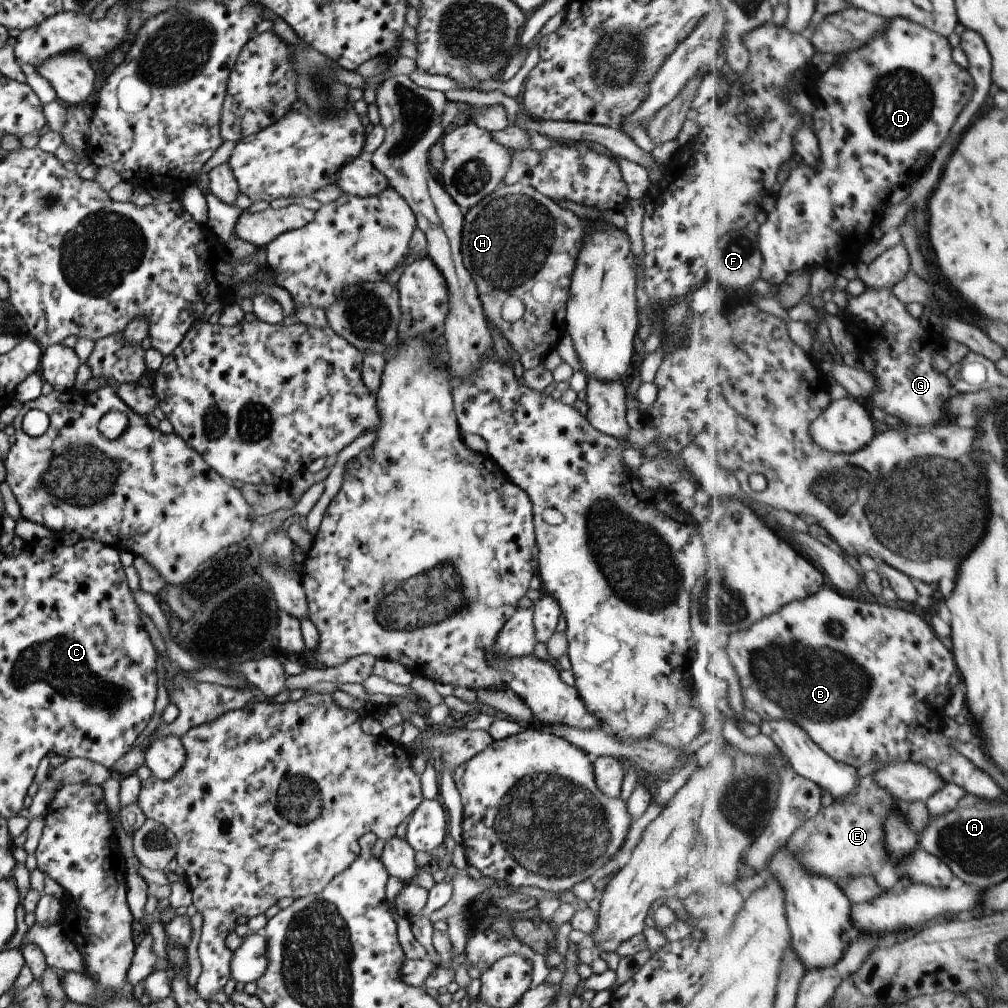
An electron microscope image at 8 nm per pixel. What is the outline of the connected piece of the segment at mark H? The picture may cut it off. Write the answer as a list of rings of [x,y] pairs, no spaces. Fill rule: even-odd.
[[[519,181],[510,185],[501,184],[463,213],[460,238],[463,266],[474,280],[486,324],[491,324],[505,338],[511,350],[517,353],[523,370],[539,365],[555,349],[565,331],[567,290],[588,222],[560,208],[531,184],[523,185]],[[509,296],[515,296],[523,302],[523,316],[515,322],[505,322],[501,318],[501,304]]]

